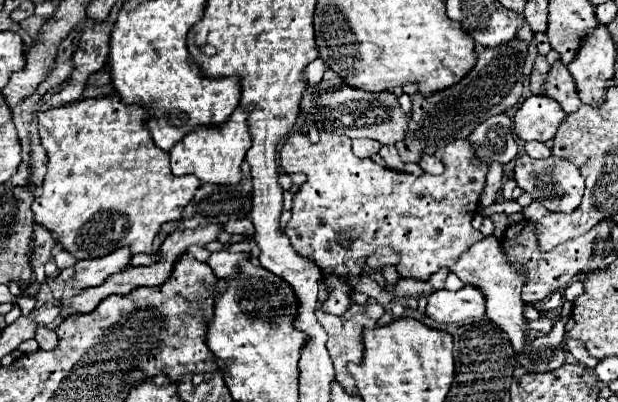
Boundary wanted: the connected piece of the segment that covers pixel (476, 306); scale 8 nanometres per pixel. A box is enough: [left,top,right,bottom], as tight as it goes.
[427,285,485,323]

